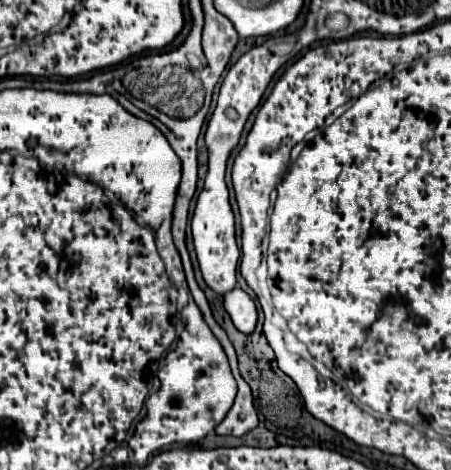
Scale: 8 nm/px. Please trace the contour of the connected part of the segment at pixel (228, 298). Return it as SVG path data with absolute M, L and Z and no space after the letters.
M233 289L233 293L225 295L225 309L233 321L233 325L237 327L237 331L251 335L255 325L257 325L257 309L255 303L251 301L251 297L247 293L243 293L243 289Z

